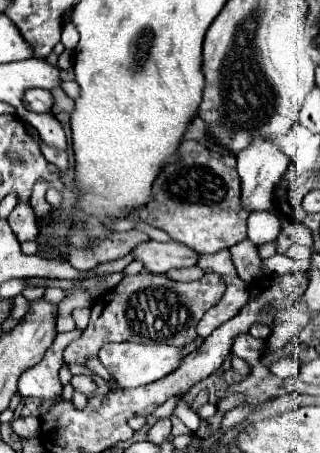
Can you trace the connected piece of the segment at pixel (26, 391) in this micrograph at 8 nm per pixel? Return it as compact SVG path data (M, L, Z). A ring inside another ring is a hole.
M81 331L71 333L59 333L53 345L47 349L43 361L31 369L27 369L19 379L19 395L21 397L35 397L35 399L61 399L63 397L63 385L59 381L59 369L63 365L63 349L79 337Z

